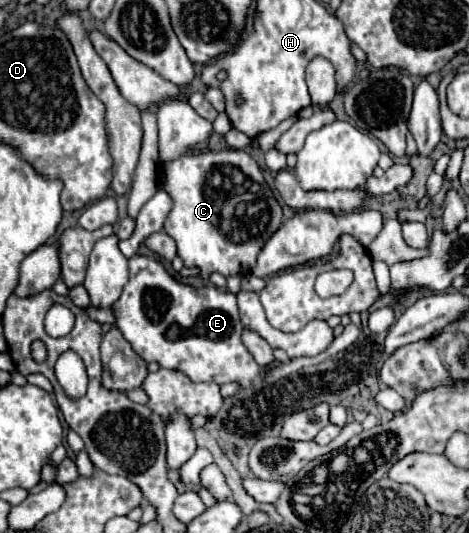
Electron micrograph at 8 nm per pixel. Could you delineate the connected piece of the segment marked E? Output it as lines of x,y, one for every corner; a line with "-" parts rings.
135,255
129,259
129,283
123,287
123,295
113,305
115,325
123,337
131,343
135,353
145,361
155,361
165,369
185,373
191,381
213,381
217,385
239,381
245,389
255,377
259,377
259,365
253,355
241,343
241,319
237,311
237,299
233,293
225,293
215,285
193,287
179,283
161,261
149,255

